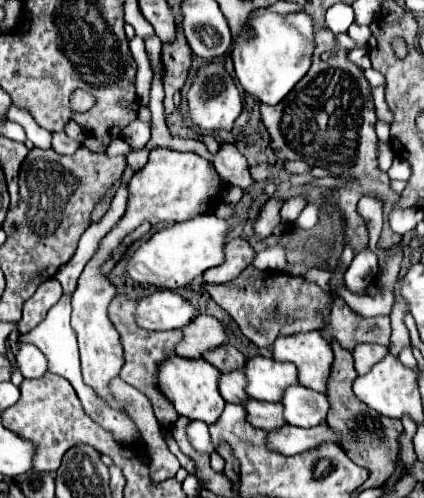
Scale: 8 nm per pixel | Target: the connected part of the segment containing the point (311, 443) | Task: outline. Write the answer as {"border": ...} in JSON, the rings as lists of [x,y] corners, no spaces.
{"border":[[[321,423],[311,429],[287,425],[287,427],[283,427],[279,431],[271,431],[267,435],[269,447],[273,451],[283,453],[283,455],[295,455],[301,451],[309,451],[309,449],[315,449],[323,443],[331,443],[331,441],[341,445],[341,437],[335,435],[335,431],[331,431],[327,423]]]}

